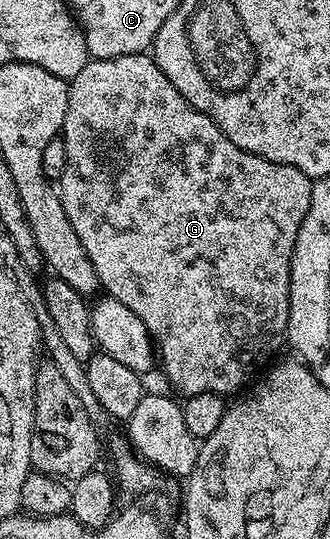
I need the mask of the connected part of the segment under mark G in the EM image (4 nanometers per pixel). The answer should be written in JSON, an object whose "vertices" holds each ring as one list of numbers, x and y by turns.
{"vertices":[[136,52,135,54,127,54,119,58,107,58,106,60,94,60,90,58,86,62,86,65,83,66,83,70,80,70,79,74,75,74,75,76,68,81,68,85,69,97,67,98,67,114,65,115,65,121,61,127,60,134,60,139,64,140,67,146,67,170,63,170,63,178,59,182,59,195,63,210,67,210,67,218,71,218,71,226,75,226,75,234,79,234,79,242,83,242,83,246,87,250,87,258,91,258,91,266,95,266,95,274,99,274,101,288,104,289,108,295,115,297,119,302,123,302,123,306,127,306,127,310,139,314,139,318,147,326,149,336,152,338,155,345,155,352,159,357,159,368,165,371,165,376,169,379,170,386,174,388,174,390,172,389,174,393,182,392,182,397,188,398,195,394,203,394,204,392,230,394,229,392,235,391,236,388,242,387,241,389,244,389,246,385,274,359,273,351,275,351,280,344,283,344,283,341,286,339,285,331,287,330,287,318,289,317,291,254,295,250,295,238,299,234,299,226,303,226,303,218,311,206,313,180,307,174,303,174,303,170,295,170,295,166,291,166,290,164,276,164,267,158,256,156,247,150,243,150,239,146,235,146,235,142,231,142,231,138,227,138,223,134,223,130,219,130,219,126,214,120,207,118,207,114,195,110,186,102,183,98,183,94,179,94,179,90,175,90,175,86,167,78,167,74,163,74,163,70,159,70,159,66,154,62,152,55,144,52]]}

